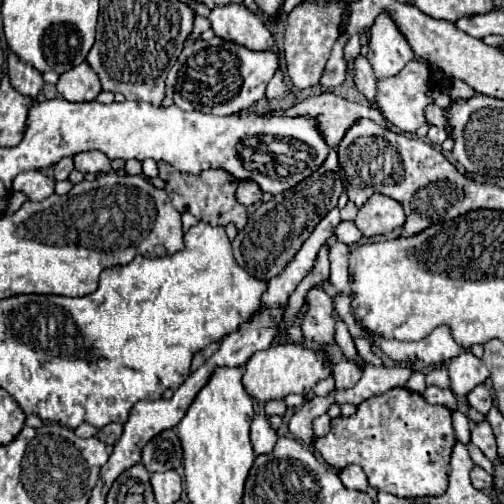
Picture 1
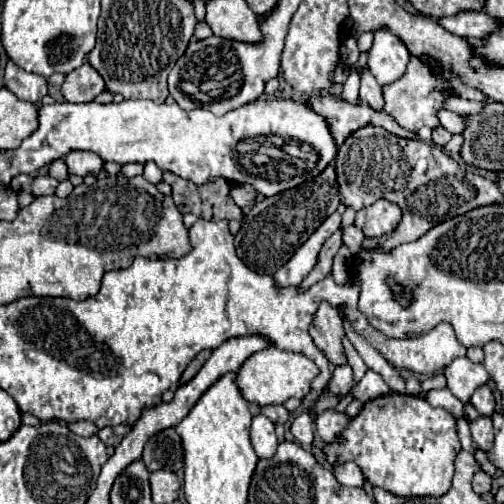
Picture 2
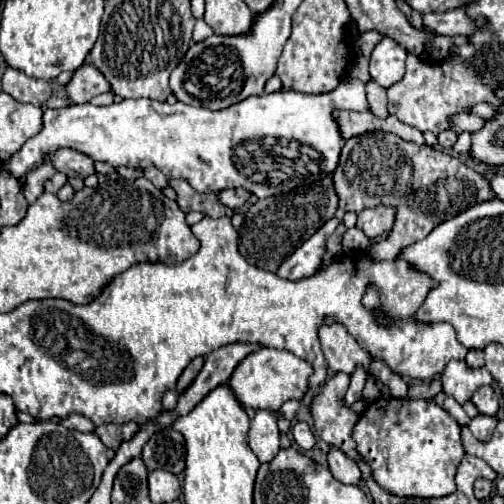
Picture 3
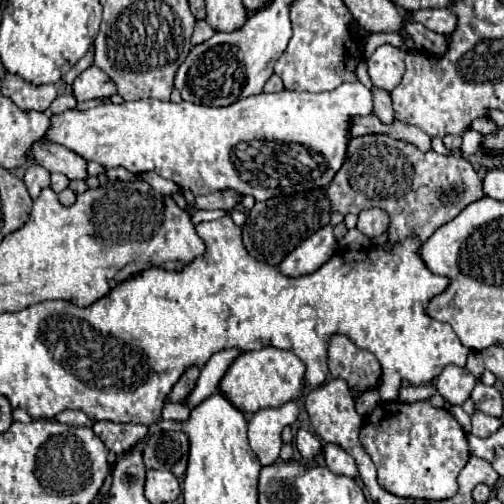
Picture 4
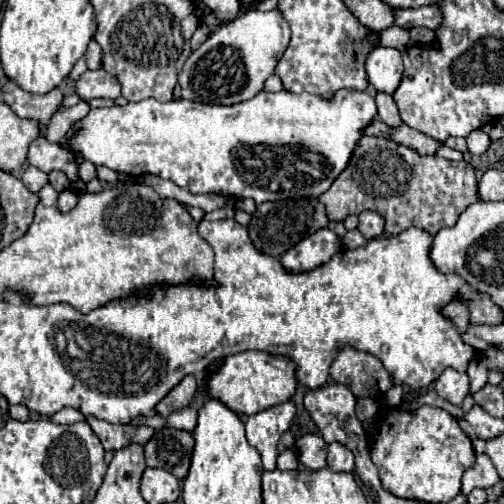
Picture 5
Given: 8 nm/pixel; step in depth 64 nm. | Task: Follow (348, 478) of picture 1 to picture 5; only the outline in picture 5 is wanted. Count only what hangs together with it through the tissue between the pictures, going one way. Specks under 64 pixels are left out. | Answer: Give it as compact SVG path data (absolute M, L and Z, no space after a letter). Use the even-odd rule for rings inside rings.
M332 442L328 446L328 468L334 472L352 472L354 470L352 452L344 444Z

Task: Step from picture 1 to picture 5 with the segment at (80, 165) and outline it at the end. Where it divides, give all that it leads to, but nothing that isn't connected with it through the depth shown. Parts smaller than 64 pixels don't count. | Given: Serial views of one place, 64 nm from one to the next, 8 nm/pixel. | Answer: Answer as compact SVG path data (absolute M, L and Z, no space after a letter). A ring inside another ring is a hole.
M38 136L36 140L30 142L28 164L32 164L34 168L38 168L46 174L60 168L68 174L70 180L76 180L78 166L70 158L72 158L72 154L68 150L64 150L60 144L50 144L44 136Z

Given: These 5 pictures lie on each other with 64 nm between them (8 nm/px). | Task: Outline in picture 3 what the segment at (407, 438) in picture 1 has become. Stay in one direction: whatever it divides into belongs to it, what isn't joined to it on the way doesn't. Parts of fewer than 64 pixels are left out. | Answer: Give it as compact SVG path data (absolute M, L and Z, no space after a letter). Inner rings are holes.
M378 398L366 406L356 428L354 440L358 452L368 460L374 472L374 480L396 496L418 496L418 498L442 498L456 492L456 470L464 458L464 446L460 438L460 424L438 404L430 400L408 400L408 398Z

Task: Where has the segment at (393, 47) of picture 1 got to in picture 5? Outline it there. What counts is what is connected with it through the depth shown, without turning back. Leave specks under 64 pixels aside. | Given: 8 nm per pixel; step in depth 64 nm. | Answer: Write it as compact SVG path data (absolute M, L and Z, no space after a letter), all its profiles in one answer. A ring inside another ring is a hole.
M376 46L368 60L366 60L366 72L370 84L378 92L394 94L402 80L402 58L396 48L384 48Z

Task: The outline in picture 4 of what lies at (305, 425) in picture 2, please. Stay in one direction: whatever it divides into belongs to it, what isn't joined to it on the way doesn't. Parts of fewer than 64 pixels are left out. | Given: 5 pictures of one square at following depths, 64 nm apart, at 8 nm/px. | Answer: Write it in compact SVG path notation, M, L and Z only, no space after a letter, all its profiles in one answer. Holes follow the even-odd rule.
M298 430L296 448L304 460L316 460L322 454L322 442L318 436L310 436L308 430Z

